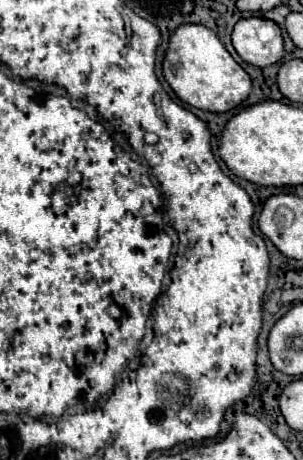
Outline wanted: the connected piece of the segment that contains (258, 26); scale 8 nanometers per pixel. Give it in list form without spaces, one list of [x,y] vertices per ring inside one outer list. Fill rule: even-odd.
[[[247,17],[237,21],[231,41],[239,57],[255,67],[273,65],[285,55],[281,29],[271,19]]]

